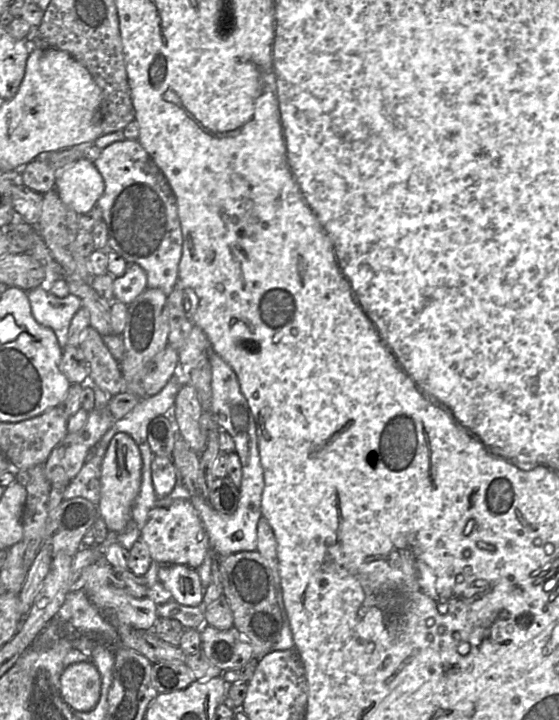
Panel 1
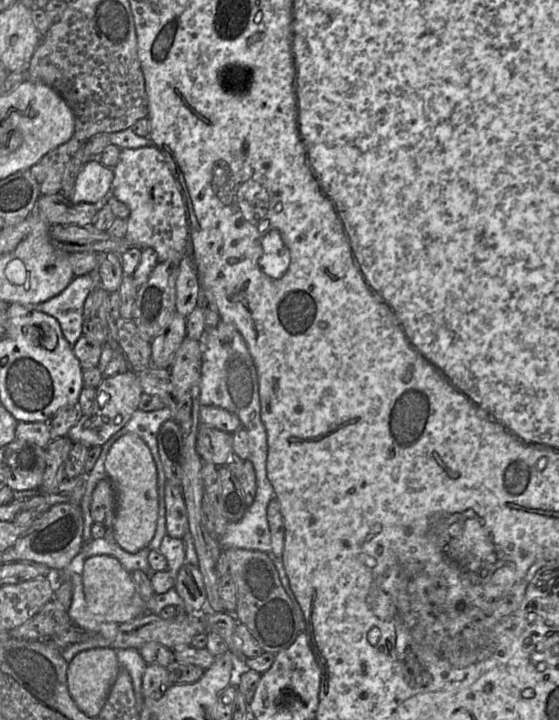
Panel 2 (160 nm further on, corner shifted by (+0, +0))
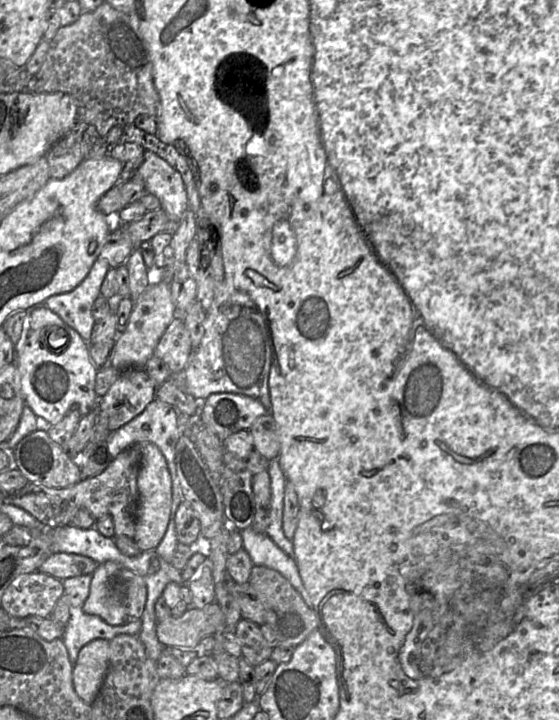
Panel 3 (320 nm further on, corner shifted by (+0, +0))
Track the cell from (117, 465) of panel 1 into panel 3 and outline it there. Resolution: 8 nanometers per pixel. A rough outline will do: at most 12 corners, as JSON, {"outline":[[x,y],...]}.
{"outline":[[139,442],[138,504],[133,540],[157,548],[172,505],[166,459]]}

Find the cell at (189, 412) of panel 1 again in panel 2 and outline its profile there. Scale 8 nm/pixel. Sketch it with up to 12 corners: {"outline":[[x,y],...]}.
{"outline":[[200,423],[196,452],[204,462],[225,465],[233,436]]}

